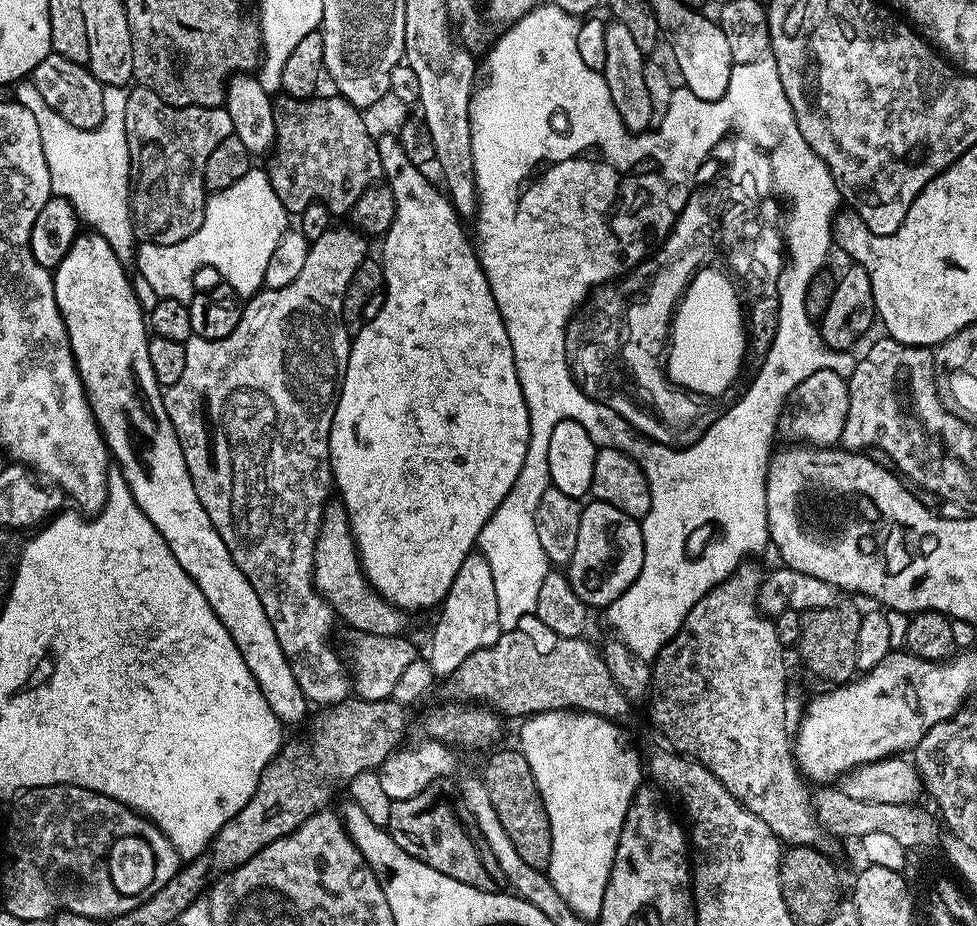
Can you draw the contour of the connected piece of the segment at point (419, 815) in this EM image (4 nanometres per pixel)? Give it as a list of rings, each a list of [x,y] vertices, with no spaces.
[[[431,788],[413,798],[392,802],[390,822],[386,827],[394,842],[412,857],[434,866],[434,870],[458,882],[466,882],[466,886],[474,886],[487,892],[501,891],[506,884],[502,866],[498,866],[498,862],[492,859],[488,845],[479,835],[471,831],[468,833],[450,809],[440,808],[440,798],[436,791],[437,789]]]

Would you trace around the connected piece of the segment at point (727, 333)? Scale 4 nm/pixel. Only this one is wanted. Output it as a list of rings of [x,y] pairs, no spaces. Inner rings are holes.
[[[712,272],[696,274],[682,289],[682,294],[677,294],[670,304],[668,332],[670,336],[666,336],[664,352],[664,384],[678,394],[702,398],[706,408],[702,428],[706,428],[708,418],[712,418],[712,428],[723,429],[725,425],[720,420],[720,390],[736,372],[742,352],[740,320],[728,282]]]

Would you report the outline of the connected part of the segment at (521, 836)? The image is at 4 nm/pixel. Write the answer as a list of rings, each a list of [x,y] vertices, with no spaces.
[[[519,750],[496,752],[485,762],[482,779],[490,794],[490,802],[494,802],[498,822],[502,822],[502,830],[506,830],[506,834],[510,834],[510,842],[514,842],[514,850],[518,850],[518,855],[529,866],[547,869],[552,853],[550,818],[538,794],[530,762],[526,762],[526,758]]]

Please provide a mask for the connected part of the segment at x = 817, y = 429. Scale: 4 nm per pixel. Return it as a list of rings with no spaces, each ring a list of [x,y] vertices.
[[[826,366],[822,370],[811,372],[810,378],[800,381],[800,385],[793,389],[790,403],[780,413],[778,428],[788,442],[803,442],[817,448],[836,446],[841,443],[849,410],[847,379],[840,372]]]

